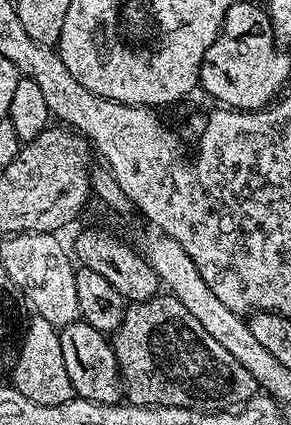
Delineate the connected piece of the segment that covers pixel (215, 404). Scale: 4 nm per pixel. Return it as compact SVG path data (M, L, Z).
M160 293L143 303L133 303L128 306L123 315L121 325L110 336L111 348L117 357L119 366L119 378L121 380L121 391L126 402L136 403L139 407L193 407L198 408L199 403L208 395L211 398L210 406L215 409L235 409L253 398L260 390L259 382L225 349L177 301L177 297L170 293Z

